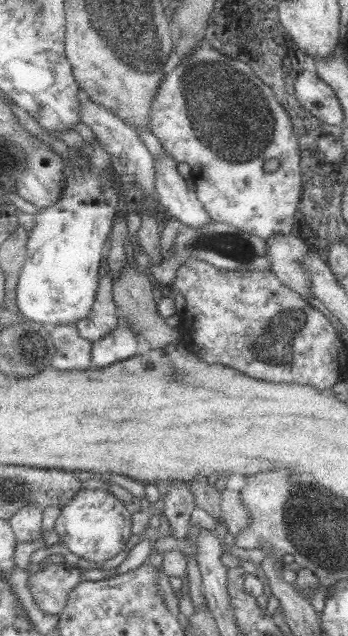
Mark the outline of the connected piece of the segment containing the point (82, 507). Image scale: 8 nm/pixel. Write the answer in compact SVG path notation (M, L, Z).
M109 488L84 489L63 508L56 530L73 554L86 561L104 564L128 548L134 536L132 514L128 506L116 494L112 494Z

